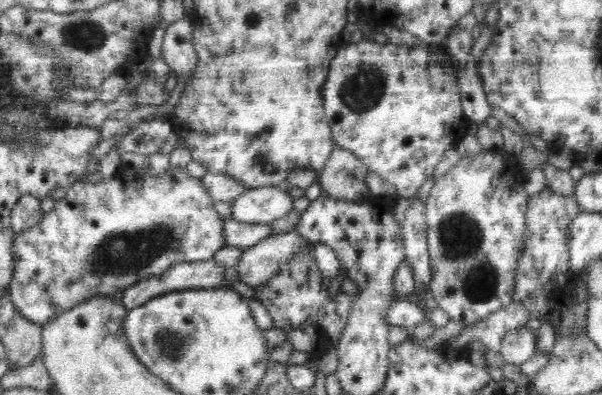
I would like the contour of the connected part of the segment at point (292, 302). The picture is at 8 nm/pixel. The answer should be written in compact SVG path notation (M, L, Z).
M311 244L309 249L295 253L287 263L283 263L267 284L257 287L255 296L268 309L274 322L273 328L286 331L286 339L294 351L303 351L313 356L315 362L329 349L337 349L338 341L349 323L353 303L353 297L343 292L331 298L328 292L330 284L331 278L323 278L320 274Z

